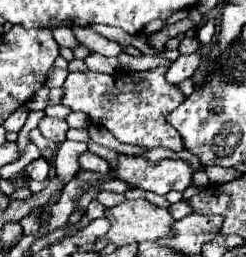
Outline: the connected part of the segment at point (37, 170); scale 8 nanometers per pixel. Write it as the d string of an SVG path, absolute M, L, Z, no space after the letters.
M38 158L38 160L34 160L34 162L30 162L26 166L26 174L32 180L38 180L38 182L44 182L48 178L48 170L50 170L50 166L48 166L48 162L44 158Z

